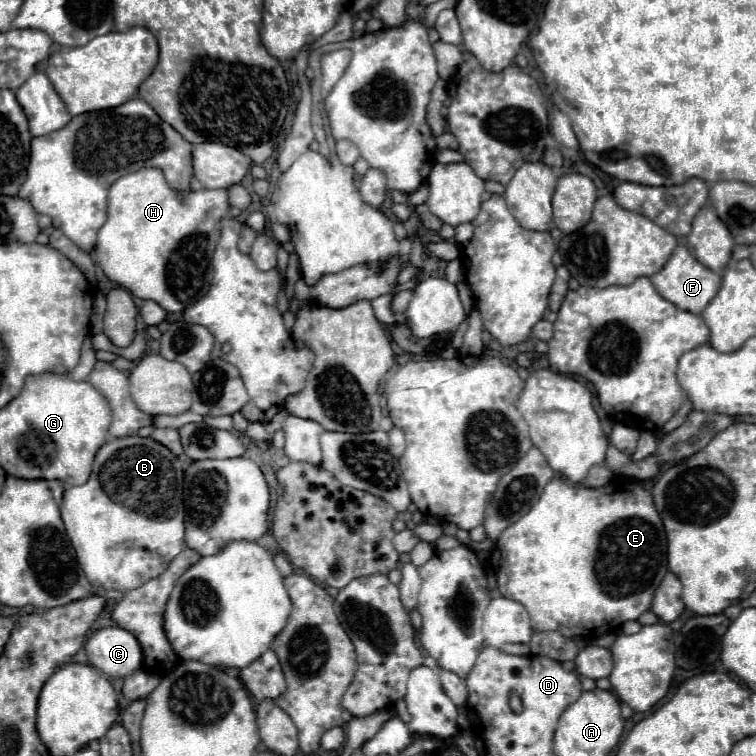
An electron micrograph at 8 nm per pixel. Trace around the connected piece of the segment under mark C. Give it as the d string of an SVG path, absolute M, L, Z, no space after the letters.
M103 627L91 633L85 645L93 667L109 677L129 677L143 667L143 651L133 633L121 627Z

